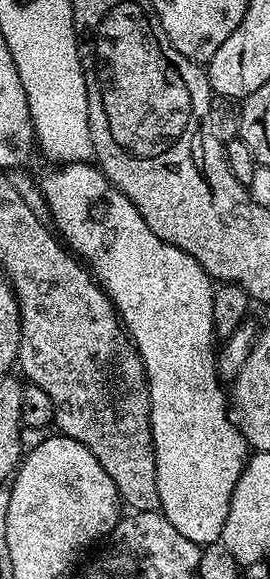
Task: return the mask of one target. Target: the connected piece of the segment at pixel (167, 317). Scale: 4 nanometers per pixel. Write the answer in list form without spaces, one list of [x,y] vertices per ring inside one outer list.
[[[89,162],[71,163],[50,170],[54,171],[48,172],[42,179],[42,195],[54,218],[53,230],[60,236],[61,242],[88,265],[91,276],[113,303],[122,326],[144,361],[146,380],[150,383],[150,428],[161,514],[179,533],[184,533],[188,541],[199,545],[217,544],[225,518],[229,515],[233,490],[247,464],[248,444],[232,418],[227,388],[225,391],[218,380],[212,321],[215,280],[203,269],[200,261],[196,261],[196,257],[184,253],[184,249],[176,249],[176,245],[160,241],[160,237],[144,225],[144,217],[140,217],[136,205],[132,205],[124,193],[117,191],[97,166]]]

